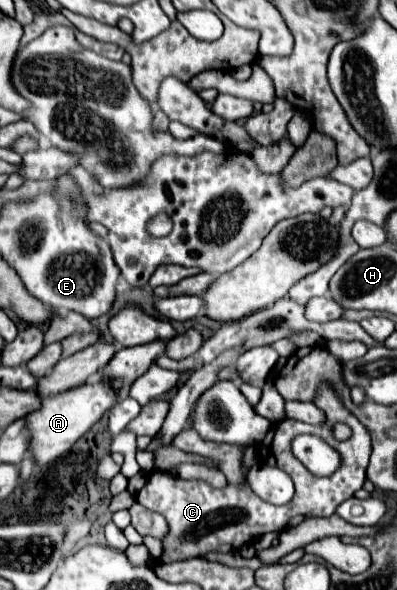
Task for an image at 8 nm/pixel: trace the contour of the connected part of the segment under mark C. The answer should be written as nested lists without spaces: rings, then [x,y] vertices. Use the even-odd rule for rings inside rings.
[[[322,381],[318,385],[318,393],[313,403],[324,411],[326,415],[324,425],[306,425],[300,421],[284,419],[275,429],[275,434],[268,433],[258,447],[262,463],[276,465],[292,477],[296,485],[296,499],[292,499],[292,503],[288,505],[276,507],[266,503],[264,499],[258,499],[258,495],[250,491],[250,485],[246,481],[242,483],[242,487],[226,485],[224,489],[216,489],[200,479],[184,481],[168,471],[152,471],[148,475],[146,485],[136,493],[136,501],[154,513],[164,513],[168,521],[170,533],[164,539],[164,555],[160,557],[160,561],[172,563],[178,559],[200,557],[206,555],[208,551],[220,551],[220,553],[238,551],[242,545],[252,543],[266,531],[286,531],[296,527],[308,517],[332,515],[340,503],[344,503],[346,499],[350,499],[350,495],[361,489],[366,480],[366,465],[372,451],[370,435],[366,427],[344,407],[335,393],[334,387],[328,381]],[[336,423],[348,425],[352,429],[352,437],[346,441],[338,441],[332,433],[333,424]],[[298,433],[316,433],[340,453],[342,465],[334,475],[330,477],[312,475],[310,481],[310,471],[298,459],[294,459],[290,451],[290,441]]]

